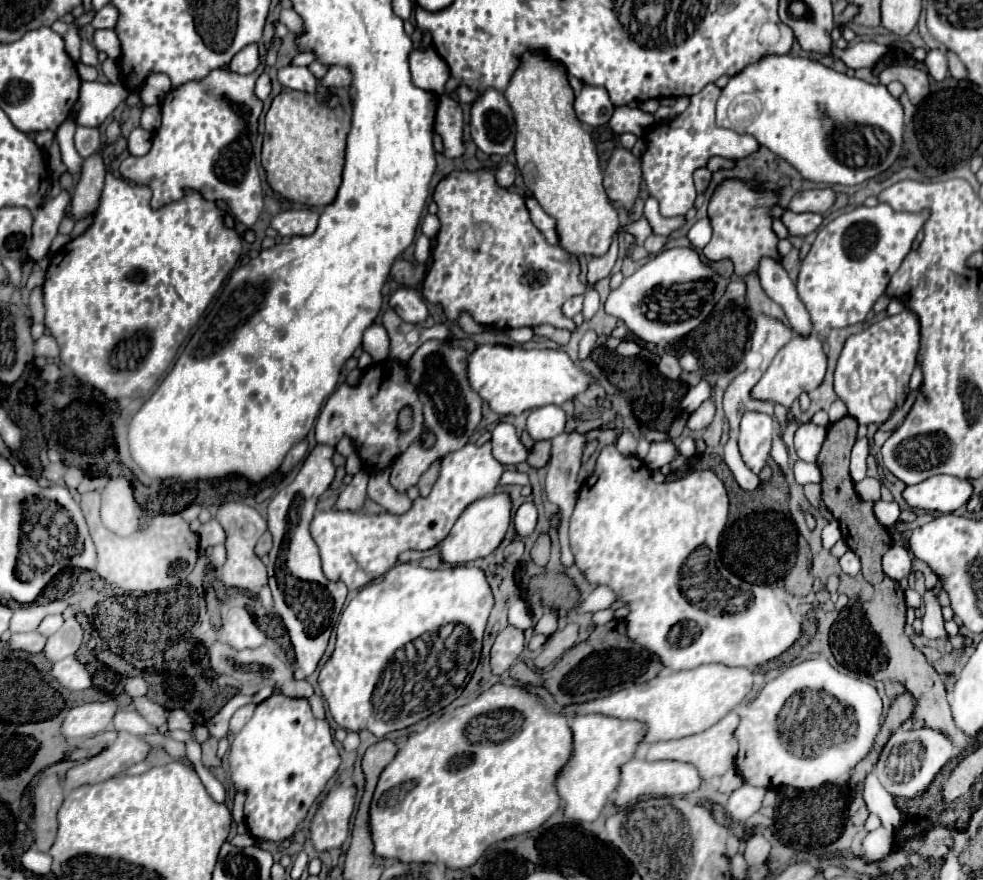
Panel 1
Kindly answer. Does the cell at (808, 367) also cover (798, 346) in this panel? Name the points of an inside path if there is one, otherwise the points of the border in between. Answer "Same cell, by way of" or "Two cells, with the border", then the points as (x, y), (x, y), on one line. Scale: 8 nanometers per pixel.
Same cell, by way of (805, 357)

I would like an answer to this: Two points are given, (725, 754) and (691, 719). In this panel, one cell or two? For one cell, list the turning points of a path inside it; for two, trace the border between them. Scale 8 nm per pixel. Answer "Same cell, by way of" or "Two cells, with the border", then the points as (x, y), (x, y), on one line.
Two cells, with the border (651, 743), (670, 741), (671, 739), (701, 733), (701, 731), (705, 731), (705, 729), (709, 729), (709, 727), (721, 721), (729, 713)

